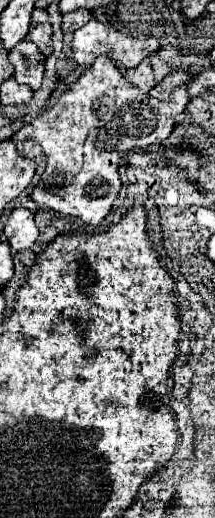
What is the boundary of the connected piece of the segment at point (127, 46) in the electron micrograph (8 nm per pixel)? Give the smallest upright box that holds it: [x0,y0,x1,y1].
[73,19,157,67]

